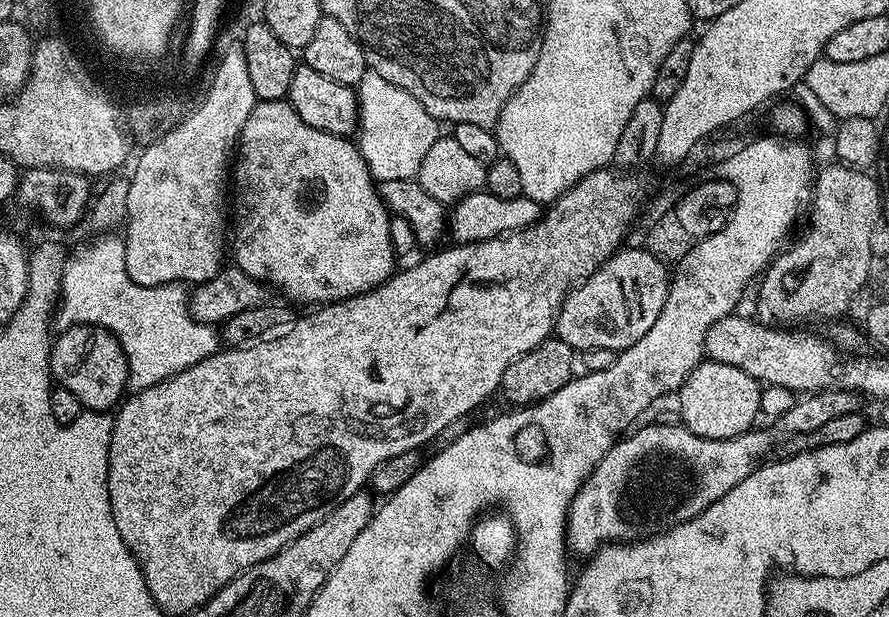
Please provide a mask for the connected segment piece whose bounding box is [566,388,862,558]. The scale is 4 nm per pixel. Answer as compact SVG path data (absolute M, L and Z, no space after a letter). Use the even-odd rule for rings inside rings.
M837 388L826 392L813 392L799 397L797 404L785 410L769 428L753 427L750 432L743 432L729 440L707 440L694 434L679 423L648 424L645 428L637 427L616 441L616 444L598 462L598 466L588 476L588 481L580 487L578 494L572 499L568 508L568 550L573 557L591 558L606 542L635 542L641 538L657 536L675 524L686 522L702 510L706 510L722 494L734 490L742 478L746 478L765 459L764 456L776 440L787 441L794 434L810 434L810 430L818 430L825 422L830 422L841 414L861 411L861 397L855 392L839 392Z

